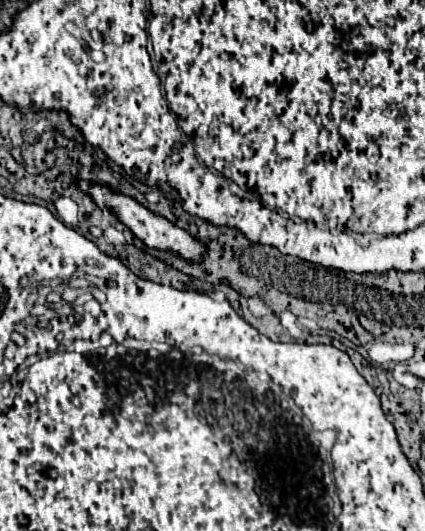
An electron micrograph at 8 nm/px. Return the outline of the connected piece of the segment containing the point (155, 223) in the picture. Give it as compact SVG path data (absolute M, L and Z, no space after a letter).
M82 181L82 189L86 189L86 193L90 193L90 197L96 201L98 207L108 207L114 209L118 219L132 229L132 233L142 239L148 247L156 247L156 249L170 249L174 253L178 253L180 257L188 259L188 261L198 261L198 257L202 257L202 245L198 245L198 241L194 241L184 229L178 229L176 225L170 225L170 221L166 221L164 217L158 217L154 213L150 213L146 207L142 207L140 203L136 203L132 197L126 195L116 195L110 193L108 189L100 187L100 185L88 185L86 181Z

